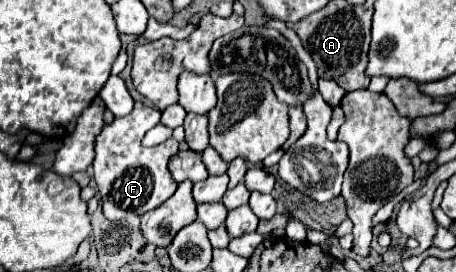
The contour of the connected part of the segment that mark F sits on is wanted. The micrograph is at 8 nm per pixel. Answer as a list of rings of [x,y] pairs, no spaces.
[[[137,101],[133,111],[125,117],[115,117],[111,123],[105,123],[95,141],[95,183],[101,193],[103,213],[109,221],[125,219],[125,211],[135,215],[143,215],[161,203],[165,203],[177,189],[175,181],[169,175],[167,161],[177,153],[177,141],[165,141],[155,147],[143,147],[143,135],[159,123],[161,111],[155,107],[147,107]]]

